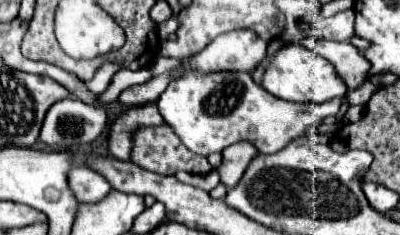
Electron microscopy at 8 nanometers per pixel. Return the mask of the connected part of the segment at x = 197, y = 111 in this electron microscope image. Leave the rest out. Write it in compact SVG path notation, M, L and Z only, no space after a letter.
M188 72L172 80L158 98L158 112L174 130L180 142L194 154L208 156L222 152L230 144L248 140L260 154L274 154L286 148L292 140L308 136L308 130L322 126L326 116L336 116L342 100L334 98L326 104L296 104L282 102L266 94L248 72Z

